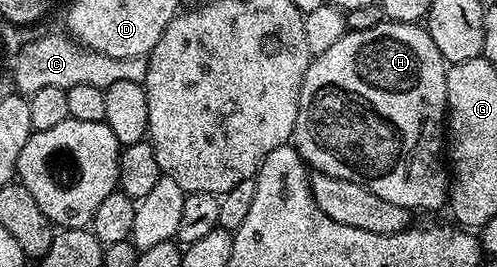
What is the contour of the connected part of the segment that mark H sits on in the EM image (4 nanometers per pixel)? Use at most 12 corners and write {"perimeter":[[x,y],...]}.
{"perimeter":[[422,24],[305,71],[314,172],[444,208],[447,66]]}

